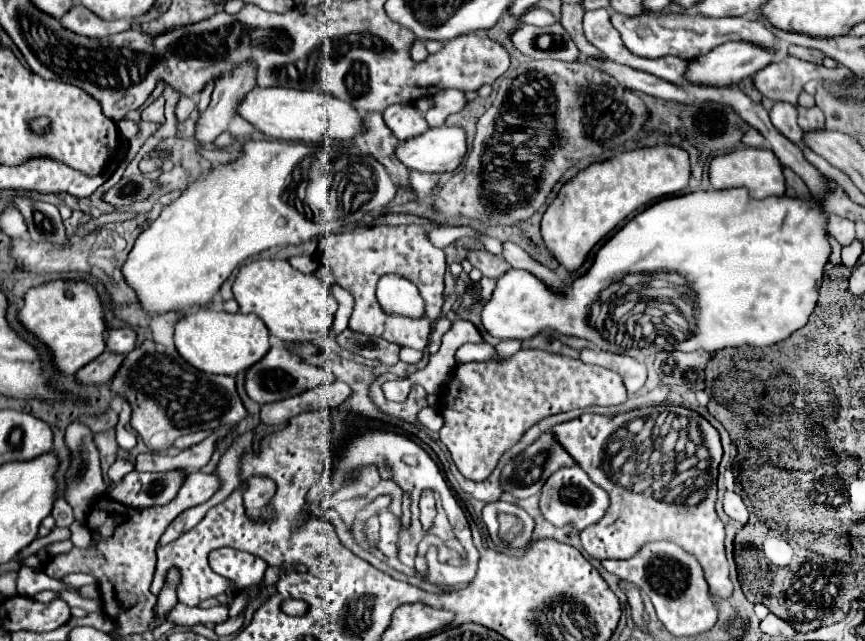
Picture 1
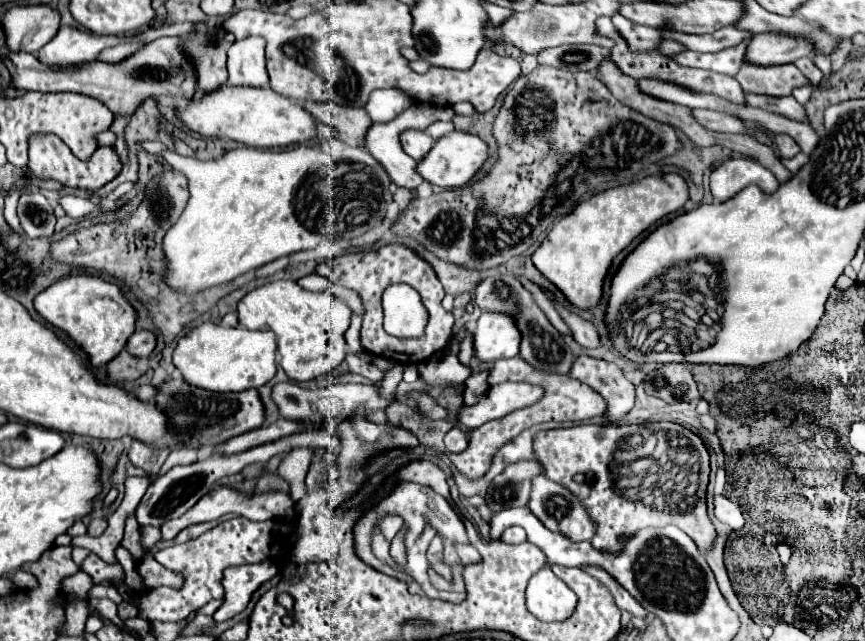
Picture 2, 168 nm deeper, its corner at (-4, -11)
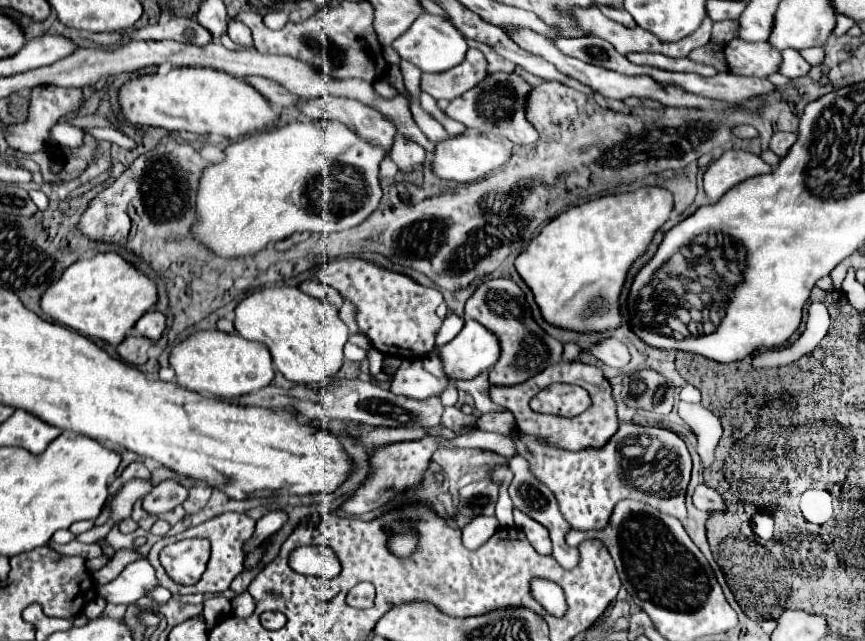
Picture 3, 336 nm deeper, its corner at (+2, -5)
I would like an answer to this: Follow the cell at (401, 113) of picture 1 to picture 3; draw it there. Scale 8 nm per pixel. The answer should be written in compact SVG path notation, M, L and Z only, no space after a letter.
M395 137L395 143L389 151L391 161L399 167L401 173L411 173L415 165L425 163L425 149L421 145L405 139L405 137Z

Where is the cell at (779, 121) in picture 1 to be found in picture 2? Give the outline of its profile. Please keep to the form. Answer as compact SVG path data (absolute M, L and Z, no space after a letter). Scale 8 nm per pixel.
M775 135L775 145L779 147L781 157L785 157L785 159L791 159L791 157L795 157L801 151L799 145L789 135Z

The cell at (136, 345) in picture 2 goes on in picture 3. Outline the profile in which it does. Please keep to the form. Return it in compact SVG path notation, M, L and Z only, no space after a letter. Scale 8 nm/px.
M147 311L139 321L137 325L133 327L133 333L139 333L151 341L159 341L159 337L163 335L165 331L165 325L167 325L167 317L159 311Z

